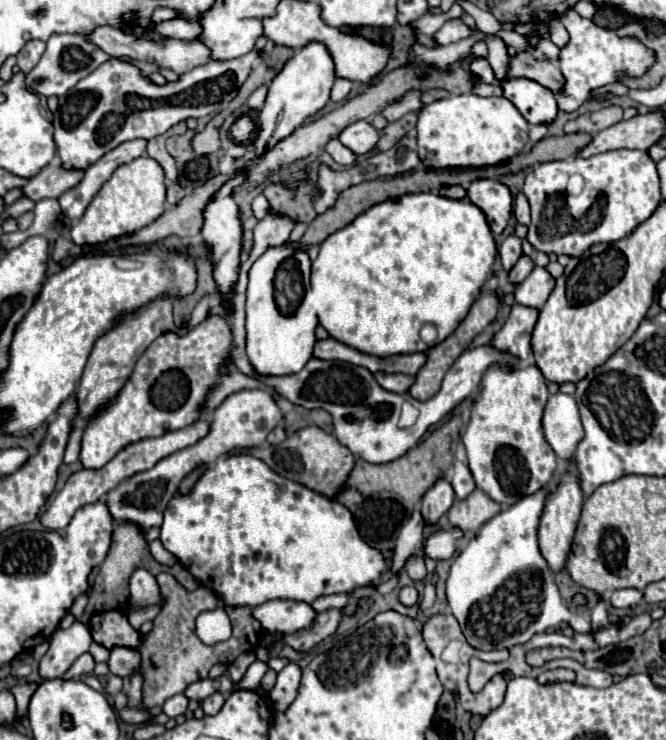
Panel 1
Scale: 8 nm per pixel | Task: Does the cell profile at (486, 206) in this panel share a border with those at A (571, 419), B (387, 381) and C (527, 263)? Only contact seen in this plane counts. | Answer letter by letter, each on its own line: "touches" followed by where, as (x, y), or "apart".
A: apart
B: apart
C: apart

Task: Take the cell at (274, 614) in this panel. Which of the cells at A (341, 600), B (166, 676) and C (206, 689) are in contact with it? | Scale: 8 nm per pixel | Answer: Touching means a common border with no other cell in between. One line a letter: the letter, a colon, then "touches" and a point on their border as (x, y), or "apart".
A: touches (313, 609)
B: touches (257, 620)
C: apart

